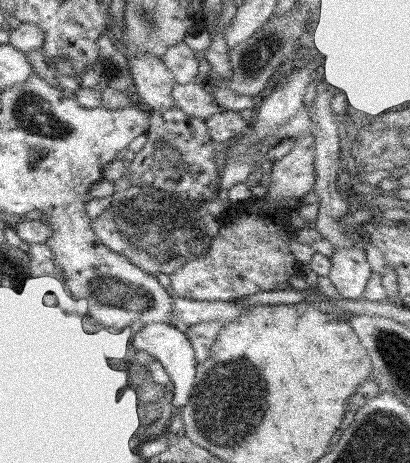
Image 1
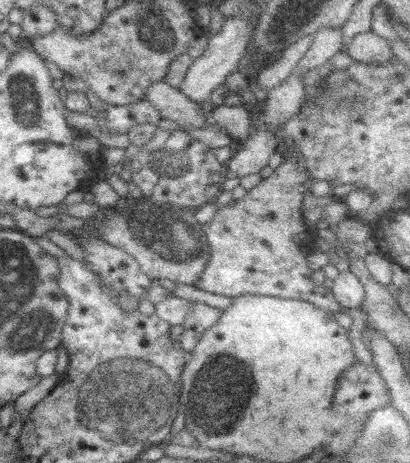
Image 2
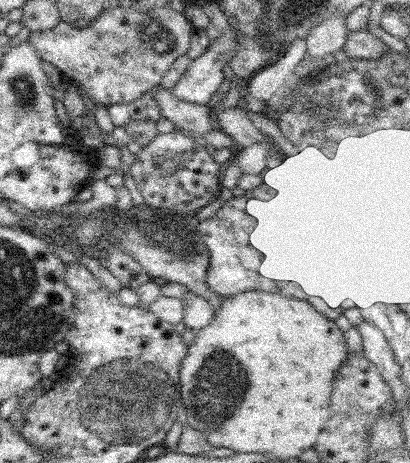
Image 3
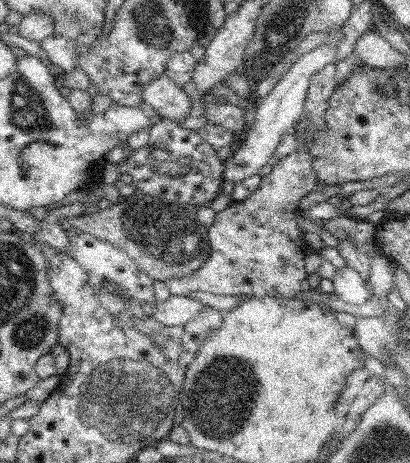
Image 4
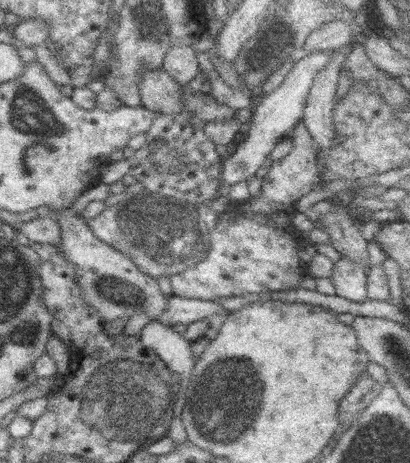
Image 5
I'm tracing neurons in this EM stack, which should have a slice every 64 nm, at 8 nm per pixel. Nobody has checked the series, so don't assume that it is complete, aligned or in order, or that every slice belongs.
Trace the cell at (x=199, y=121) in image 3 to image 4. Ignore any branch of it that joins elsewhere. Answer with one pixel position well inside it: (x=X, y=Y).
(x=169, y=100)

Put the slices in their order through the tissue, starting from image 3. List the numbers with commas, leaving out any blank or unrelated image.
3, 2, 4, 5, 1

